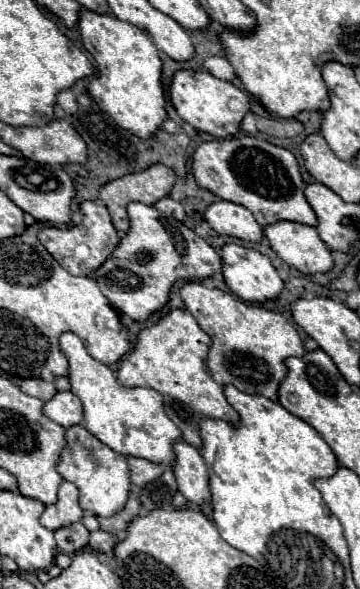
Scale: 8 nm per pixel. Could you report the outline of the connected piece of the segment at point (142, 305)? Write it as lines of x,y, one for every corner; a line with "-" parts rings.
131,201
127,205
129,231
109,255
109,259
91,273
111,307
135,321
145,321
153,311
161,309
169,299
169,289
177,279
197,281
211,277
221,269
219,253
189,227
171,215
161,213
153,205

